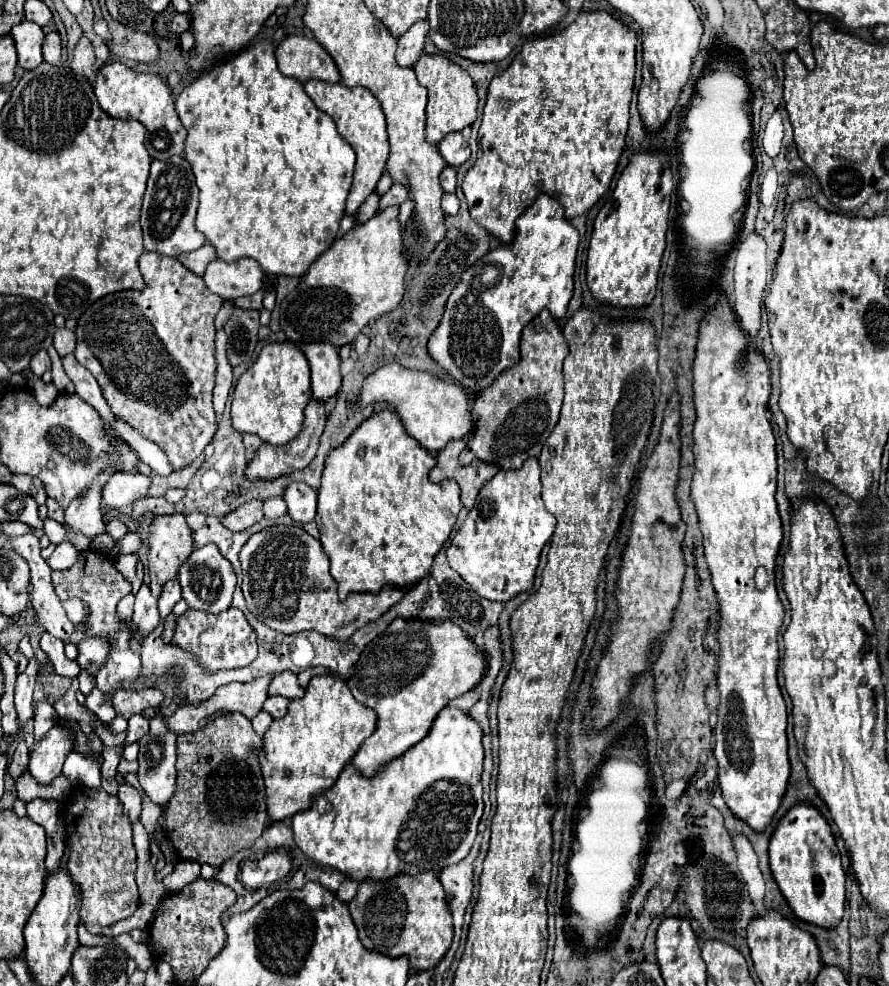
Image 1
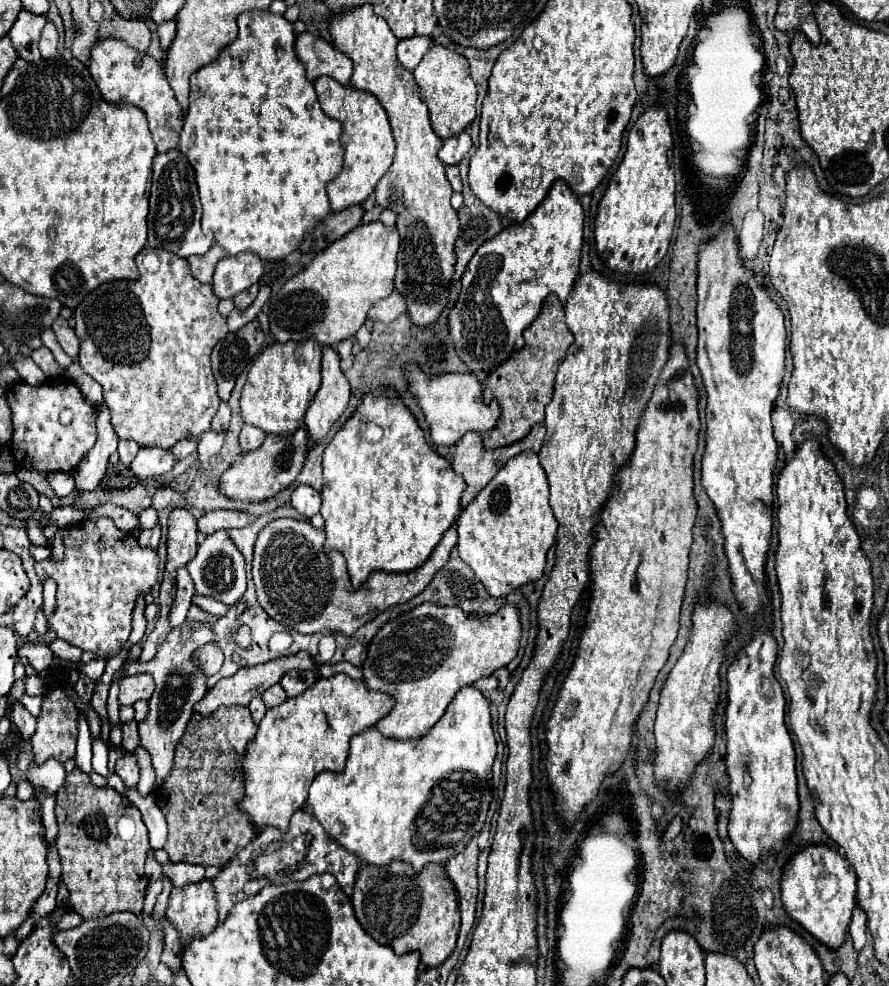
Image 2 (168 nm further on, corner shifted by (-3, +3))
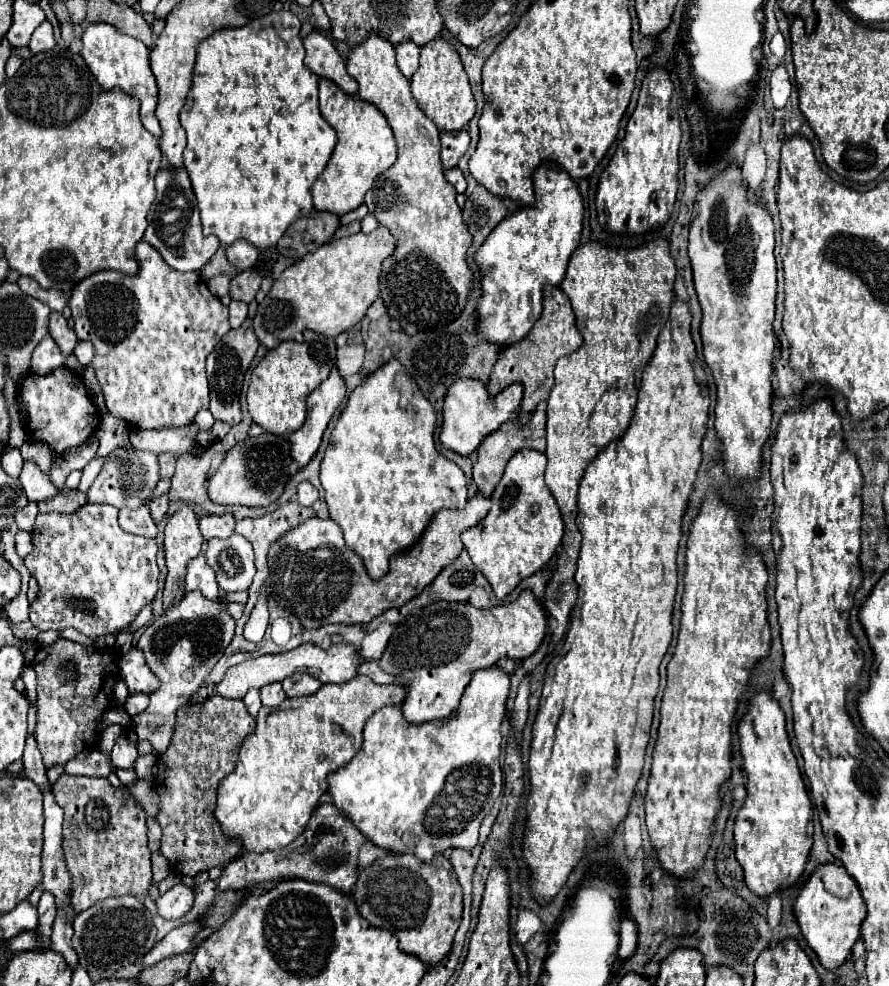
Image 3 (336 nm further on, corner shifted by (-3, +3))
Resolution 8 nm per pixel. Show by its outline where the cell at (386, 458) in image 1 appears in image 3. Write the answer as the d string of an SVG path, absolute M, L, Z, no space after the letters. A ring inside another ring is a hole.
M389 360L389 364L381 364L379 370L371 372L367 380L349 394L347 406L329 436L319 472L331 520L341 526L345 544L363 558L373 580L385 574L395 552L407 550L421 538L435 512L441 508L463 508L469 500L465 474L435 448L435 408L423 392L419 392L415 380L397 380L401 372L405 372L403 364L399 364L399 360Z

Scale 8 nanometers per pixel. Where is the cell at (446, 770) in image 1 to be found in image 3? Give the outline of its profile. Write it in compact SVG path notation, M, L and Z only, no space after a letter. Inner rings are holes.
M491 666L475 672L461 698L459 708L449 718L413 724L403 718L399 706L381 708L367 720L367 726L363 730L365 740L359 754L347 766L329 776L329 794L333 798L333 804L343 810L343 814L349 816L375 846L387 850L407 852L409 848L403 844L403 832L407 830L413 830L415 846L411 852L421 860L431 860L437 852L445 852L449 848L473 848L477 844L479 826L493 808L493 802L499 798L503 786L499 756L503 742L501 724L507 716L507 698L509 674L497 666Z

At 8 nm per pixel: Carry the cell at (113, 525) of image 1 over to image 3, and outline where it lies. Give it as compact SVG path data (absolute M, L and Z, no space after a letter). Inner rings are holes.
M141 506L137 510L131 508L119 510L119 526L129 534L139 534L149 538L155 538L157 534L157 524L151 518L149 506Z

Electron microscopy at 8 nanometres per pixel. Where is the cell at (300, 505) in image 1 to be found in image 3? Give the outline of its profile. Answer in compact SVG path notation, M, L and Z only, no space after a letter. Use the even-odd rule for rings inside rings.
M301 482L301 484L297 486L297 500L299 500L301 506L313 506L313 502L315 502L317 498L319 498L319 494L317 494L317 488L315 488L313 484Z

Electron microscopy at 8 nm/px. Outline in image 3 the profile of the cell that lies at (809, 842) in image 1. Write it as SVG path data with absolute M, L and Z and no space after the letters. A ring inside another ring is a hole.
M823 864L801 888L795 902L795 916L807 944L817 954L821 966L825 970L835 970L851 956L853 944L861 938L865 904L855 880L847 876L847 870L841 864Z

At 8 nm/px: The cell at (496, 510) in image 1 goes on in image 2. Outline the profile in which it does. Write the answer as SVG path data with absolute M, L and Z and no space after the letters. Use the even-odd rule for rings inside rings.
M523 452L507 462L479 496L461 510L455 526L461 560L473 568L491 596L501 598L523 584L539 580L547 550L555 542L557 520L549 506L549 486L537 454Z

